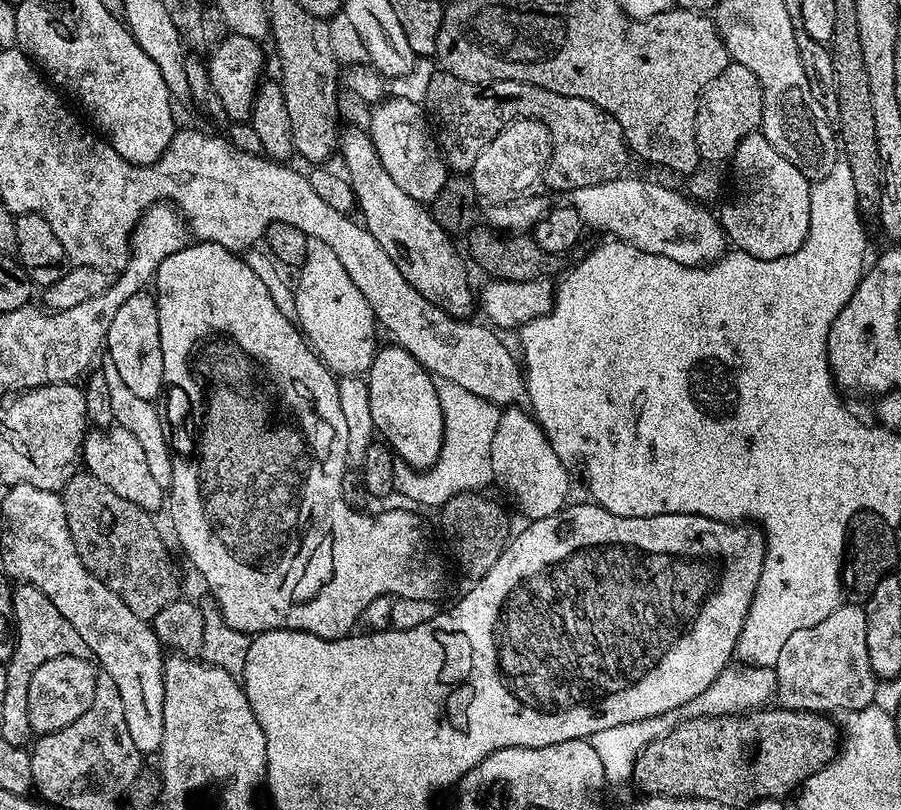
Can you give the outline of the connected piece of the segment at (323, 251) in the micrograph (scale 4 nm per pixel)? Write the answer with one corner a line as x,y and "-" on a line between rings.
308,238
306,244
306,262
301,264
298,273
298,284
294,286
294,298
297,310
296,320
303,335
311,344
313,351
336,376
365,375
378,350
376,332
378,325
370,306
358,286
350,278
345,266
338,259
338,254
318,238

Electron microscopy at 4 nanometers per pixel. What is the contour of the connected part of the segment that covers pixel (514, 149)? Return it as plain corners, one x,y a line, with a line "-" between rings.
517,118
504,129
490,143
480,151
470,173
470,179
477,197
488,199
488,202
507,202
531,193
536,183
541,183
548,167
548,159
552,156
552,139
546,125
535,118

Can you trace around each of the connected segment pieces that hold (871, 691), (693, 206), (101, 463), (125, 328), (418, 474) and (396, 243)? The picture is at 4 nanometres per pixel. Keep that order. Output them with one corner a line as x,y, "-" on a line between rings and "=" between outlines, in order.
856,602
841,603
830,618
822,618
822,622
790,634
790,639
782,646
782,654
778,654
775,670
775,699
779,707
821,714
847,714
869,708
875,698
878,677
870,670
870,654
866,654
866,614
863,607
=
621,174
615,180
598,186
575,188
570,193
571,207
584,219
589,229
608,232
609,237
625,240
638,250
670,258
684,266
699,268
716,263
726,251
724,227
707,212
703,203
689,198
683,191
675,192
652,180
=
119,426
107,430
92,430
84,437
82,464
92,473
98,482
106,482
114,494
126,498
126,502
134,502
134,506
143,508
149,514
156,514
166,504
165,485
158,483
154,474
150,474
150,465
146,463
146,450
142,450
138,438
130,434
130,430
=
145,290
134,294
134,298
122,302
118,314
114,314
114,322
110,322
110,330
106,341
106,356
118,370
122,382
134,398
155,401
156,395
165,391
164,371
162,370
162,342
158,330
158,306
156,296
=
448,381
439,383
437,392
444,426
439,458
430,469
417,470
403,462
397,463
395,468
394,490
413,498
424,508
438,508
460,492
478,490
494,481
490,448
500,418
499,407
=
345,127
338,141
338,156
344,159
343,171
352,184
355,205
361,212
359,215
362,217
364,227
370,230
370,234
374,234
374,238
378,238
378,246
382,246
382,250
390,254
394,266
402,270
402,278
406,278
406,282
410,282
410,286
414,286
414,290
418,290
422,298
434,302
434,306
438,306
443,312
461,318
471,317
472,304
474,308
474,288
472,292
472,284
468,281
469,265
462,252
460,257
460,252
456,249
457,241
449,236
446,230
442,230
442,226
438,226
431,211
421,201
410,198
410,194
406,194
406,190
402,190
402,186
398,186
394,178
390,178
390,173
386,171
386,166
382,166
382,158
378,158
378,150
374,150
367,131
363,127

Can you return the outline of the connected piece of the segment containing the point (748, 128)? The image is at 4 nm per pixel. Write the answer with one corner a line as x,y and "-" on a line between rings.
728,63
726,70
714,78
700,95
696,119
696,141
701,157
708,160
731,161
742,138
760,128
762,118
762,86
750,70
741,64

